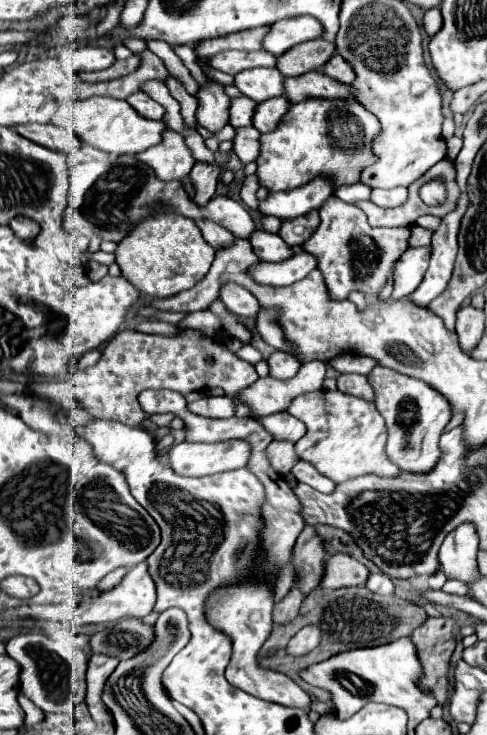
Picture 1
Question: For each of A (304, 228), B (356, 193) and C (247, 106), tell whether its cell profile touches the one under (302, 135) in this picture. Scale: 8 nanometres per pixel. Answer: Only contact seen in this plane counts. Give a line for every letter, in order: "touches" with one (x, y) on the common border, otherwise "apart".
A: apart
B: touches (346, 185)
C: apart

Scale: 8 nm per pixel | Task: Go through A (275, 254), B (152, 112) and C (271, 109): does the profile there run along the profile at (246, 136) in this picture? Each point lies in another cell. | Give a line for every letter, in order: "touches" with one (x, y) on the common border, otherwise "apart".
A: apart
B: apart
C: touches (257, 129)

